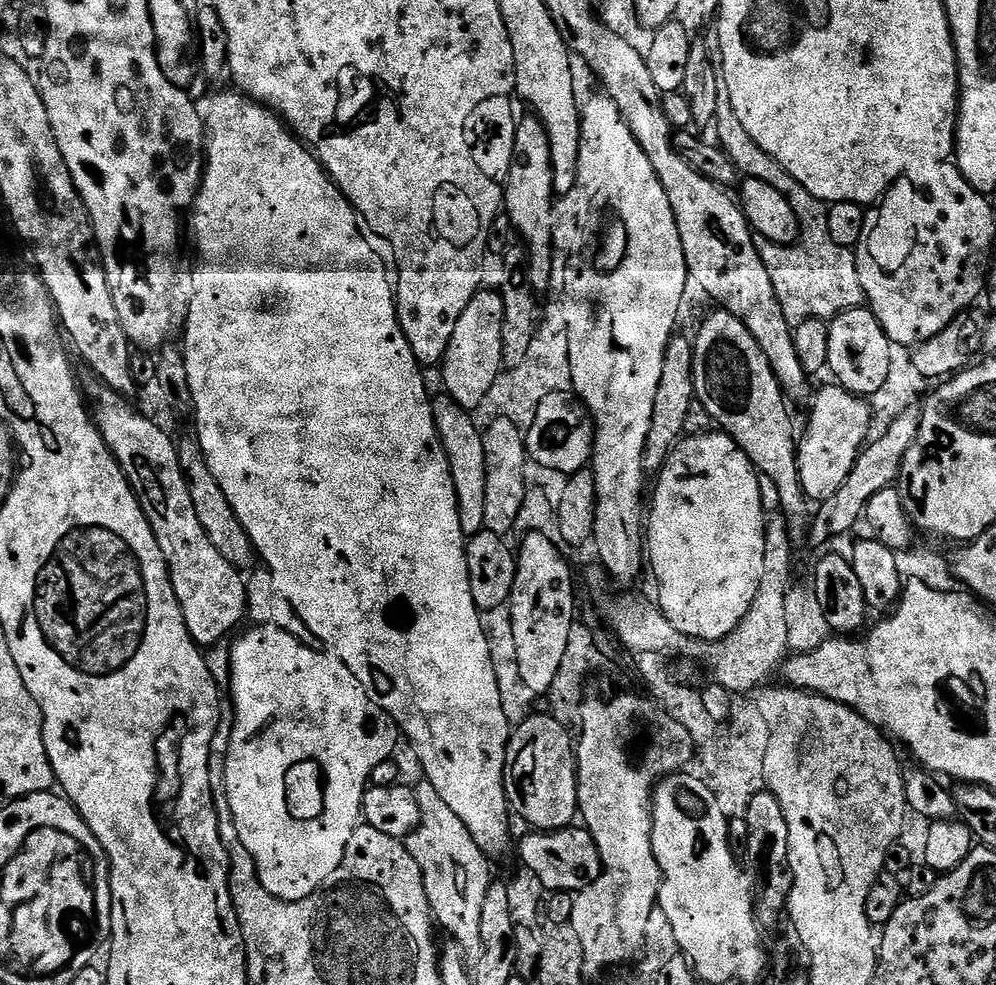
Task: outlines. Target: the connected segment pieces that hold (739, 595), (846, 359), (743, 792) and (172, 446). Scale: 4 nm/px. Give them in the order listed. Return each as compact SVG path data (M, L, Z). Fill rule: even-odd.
M700 430L695 434L696 436L691 436L691 434L685 435L681 439L680 443L676 445L671 454L668 456L667 462L665 462L664 467L660 469L658 475L655 477L656 480L656 493L651 493L650 496L650 511L646 516L646 556L650 561L650 568L652 564L652 572L656 575L656 584L660 587L660 600L658 599L658 607L661 612L663 612L664 617L672 623L676 629L682 634L692 637L693 640L707 640L709 642L720 642L723 641L725 636L728 636L734 629L736 629L742 622L742 618L750 610L750 606L754 602L754 598L758 594L758 586L760 585L760 579L764 573L764 559L766 558L766 538L764 533L766 531L766 519L764 520L764 500L760 497L760 483L762 483L761 477L758 475L755 468L752 467L752 461L750 459L749 453L745 449L740 448L736 445L735 440L728 435L727 432L723 430L715 430L716 432L708 432L709 430Z
M867 307L851 308L841 312L838 316L832 317L828 324L828 333L830 334L830 354L828 355L827 371L836 375L833 376L835 383L861 398L871 398L875 392L882 390L883 384L886 383L886 373L890 370L890 346L892 341L882 330L876 315Z
M642 651L635 657L635 671L646 684L647 693L680 725L686 726L691 735L693 745L698 749L698 764L700 760L700 769L696 774L699 780L718 798L718 806L725 817L729 820L743 817L747 813L752 796L763 791L766 786L764 772L770 728L755 699L735 693L732 697L731 714L726 723L721 724L703 705L698 688L694 689L672 680L671 674L666 671L670 664L669 659L663 653ZM725 787L734 790L733 794L725 794L722 791Z
M92 382L89 388L87 385L86 396L90 401L90 411L92 419L96 422L96 429L100 431L109 450L116 457L120 469L124 471L124 476L128 479L129 486L140 497L142 510L152 523L152 529L156 531L158 546L168 564L168 573L172 576L172 585L193 640L201 646L207 646L207 644L216 644L219 640L226 639L243 620L244 622L246 620L248 585L241 569L232 567L230 562L226 562L226 558L222 558L222 554L218 554L202 522L198 522L198 510L194 510L188 480L184 477L184 471L180 465L177 441L171 440L164 433L167 431L161 425L141 414L139 407L129 397L121 396L113 388L108 388L99 382Z

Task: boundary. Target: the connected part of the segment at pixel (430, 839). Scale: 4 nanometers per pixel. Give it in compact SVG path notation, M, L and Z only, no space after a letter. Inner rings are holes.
M427 782L421 784L421 788L415 789L416 800L420 803L420 827L413 830L412 835L407 837L406 843L412 852L412 857L422 870L426 898L432 907L433 917L438 921L441 929L444 927L446 931L452 932L451 939L463 948L465 957L475 962L479 960L482 950L482 904L486 902L486 890L490 883L488 877L490 860L478 846L478 842L474 842L462 818L454 814L454 810L442 800L431 784Z

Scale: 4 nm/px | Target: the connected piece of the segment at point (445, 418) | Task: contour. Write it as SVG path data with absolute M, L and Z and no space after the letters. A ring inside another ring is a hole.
M447 394L438 395L432 401L432 413L442 446L448 455L450 470L454 474L454 486L458 494L458 510L465 537L471 538L485 531L486 518L486 450L484 433L472 421L473 413Z

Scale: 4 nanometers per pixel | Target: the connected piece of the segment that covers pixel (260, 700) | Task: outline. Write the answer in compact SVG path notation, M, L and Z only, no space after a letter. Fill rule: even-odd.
M272 625L252 626L248 633L232 648L232 700L236 703L236 725L232 728L232 741L228 744L228 757L224 760L224 793L230 802L232 822L236 825L242 842L250 850L256 863L256 873L262 886L279 900L301 900L318 890L338 870L348 852L348 844L362 823L364 793L370 787L372 772L382 762L393 759L396 752L398 729L358 678L339 658L327 651L315 652L312 644L299 640L292 633Z

